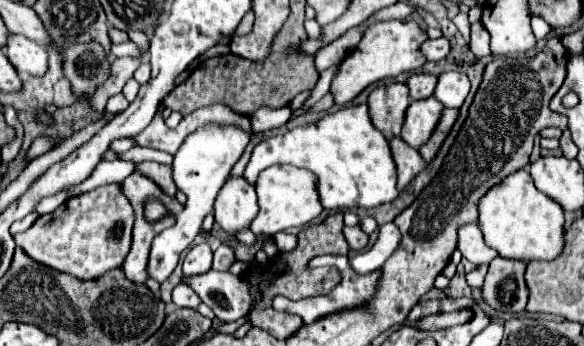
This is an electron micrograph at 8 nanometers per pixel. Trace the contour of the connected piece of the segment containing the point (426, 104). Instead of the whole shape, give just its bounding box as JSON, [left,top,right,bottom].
[400,99,444,149]

